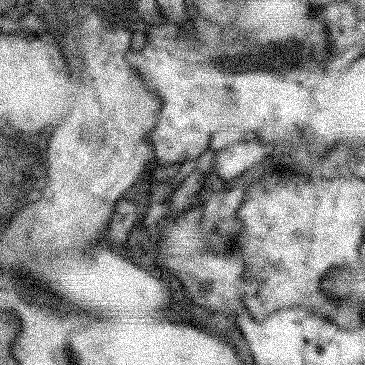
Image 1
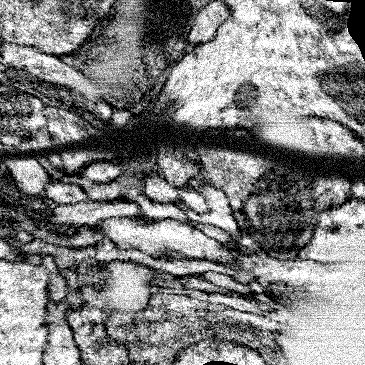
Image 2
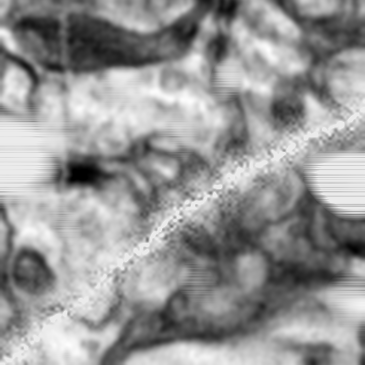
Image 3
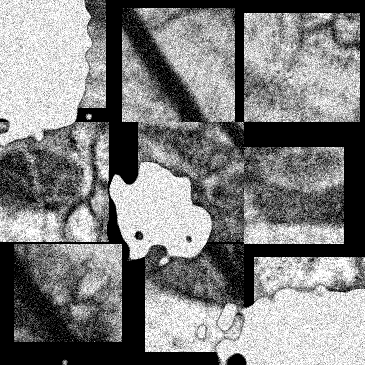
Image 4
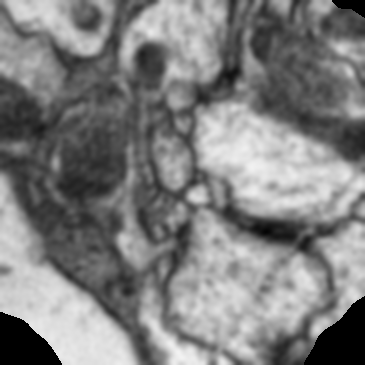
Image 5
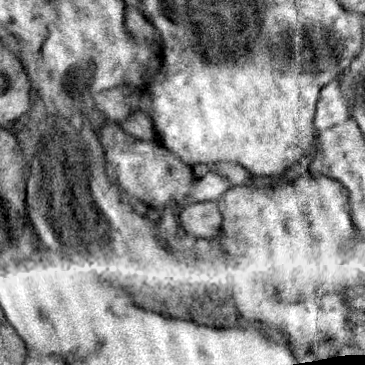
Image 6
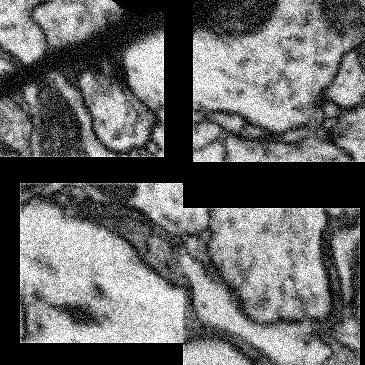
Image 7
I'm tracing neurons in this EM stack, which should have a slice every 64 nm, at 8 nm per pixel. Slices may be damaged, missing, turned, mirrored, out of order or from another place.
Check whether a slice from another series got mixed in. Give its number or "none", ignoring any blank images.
2

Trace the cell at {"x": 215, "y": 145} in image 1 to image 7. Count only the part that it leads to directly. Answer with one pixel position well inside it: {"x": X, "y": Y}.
{"x": 231, "y": 122}

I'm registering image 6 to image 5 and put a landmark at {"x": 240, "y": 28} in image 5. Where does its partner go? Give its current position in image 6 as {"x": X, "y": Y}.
{"x": 143, "y": 9}

